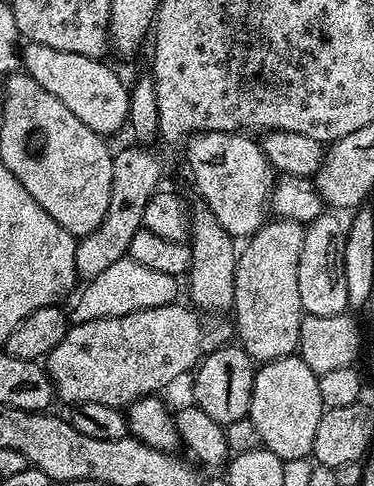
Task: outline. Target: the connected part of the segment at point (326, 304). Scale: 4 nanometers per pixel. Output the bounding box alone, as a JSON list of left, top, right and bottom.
[299,212,350,316]

